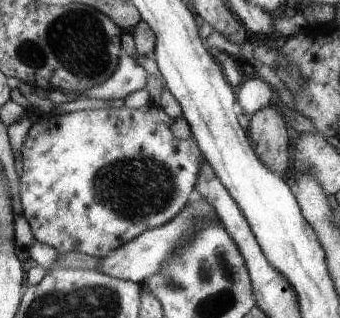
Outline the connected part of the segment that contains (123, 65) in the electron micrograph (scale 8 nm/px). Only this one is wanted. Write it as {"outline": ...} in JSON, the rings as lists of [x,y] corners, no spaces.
{"outline":[[[126,53],[120,55],[119,68],[112,74],[112,78],[103,85],[94,86],[86,90],[84,96],[98,98],[98,100],[125,99],[136,90],[146,89],[148,72],[137,64],[134,59]]]}

